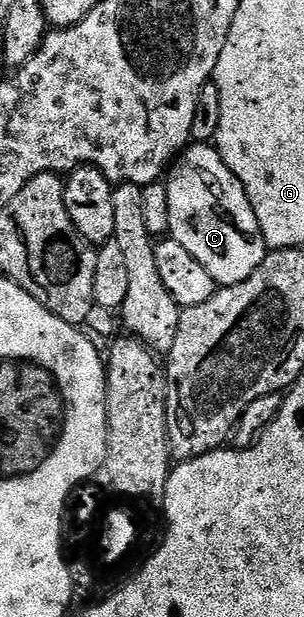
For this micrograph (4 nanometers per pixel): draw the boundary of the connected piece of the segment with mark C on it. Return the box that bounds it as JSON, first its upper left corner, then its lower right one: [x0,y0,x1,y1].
[164,142,267,288]

